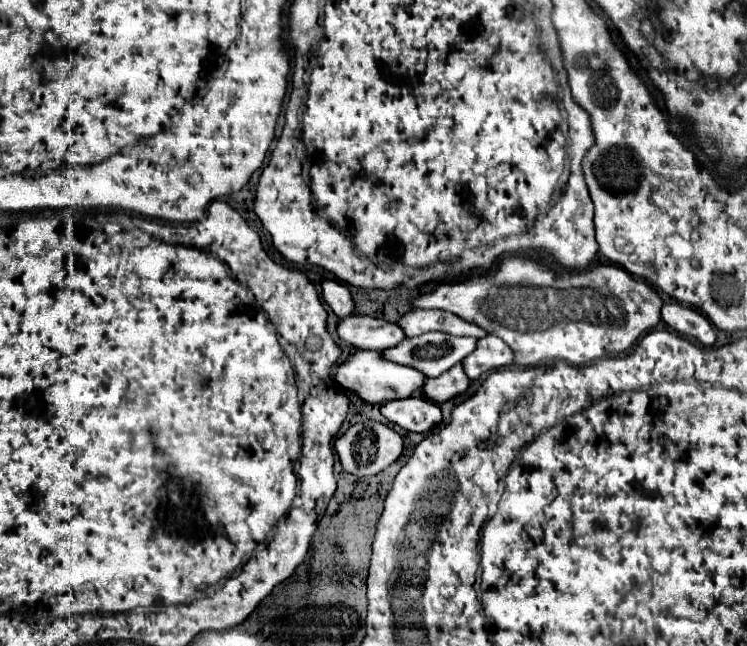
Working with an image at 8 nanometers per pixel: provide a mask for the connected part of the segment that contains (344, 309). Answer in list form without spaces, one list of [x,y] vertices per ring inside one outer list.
[[[335,279],[323,281],[323,299],[333,309],[333,313],[341,319],[355,313],[355,301],[351,299],[349,289]]]

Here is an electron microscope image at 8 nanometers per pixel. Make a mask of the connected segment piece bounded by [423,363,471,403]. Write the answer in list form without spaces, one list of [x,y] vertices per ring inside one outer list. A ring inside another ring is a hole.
[[[455,365],[453,369],[445,371],[443,375],[435,377],[435,379],[427,379],[423,385],[423,393],[427,399],[443,403],[449,401],[461,393],[465,393],[469,389],[471,381],[467,377],[467,373],[463,371],[463,365]]]

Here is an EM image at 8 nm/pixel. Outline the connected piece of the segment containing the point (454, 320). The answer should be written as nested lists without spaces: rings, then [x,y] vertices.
[[[413,309],[401,317],[399,327],[405,331],[407,337],[423,335],[427,331],[443,331],[443,333],[451,333],[457,337],[465,335],[465,337],[475,337],[475,339],[485,337],[485,329],[481,329],[479,325],[473,325],[471,321],[465,321],[441,309]]]

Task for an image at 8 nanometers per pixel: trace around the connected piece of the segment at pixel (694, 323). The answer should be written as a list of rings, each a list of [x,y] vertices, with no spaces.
[[[677,303],[663,305],[661,317],[671,329],[675,329],[681,335],[697,339],[705,347],[711,347],[715,343],[715,331],[709,319],[691,307],[683,307]]]

